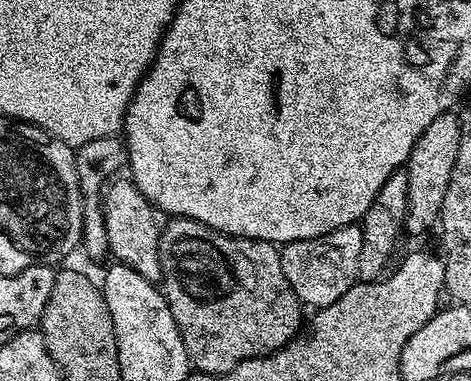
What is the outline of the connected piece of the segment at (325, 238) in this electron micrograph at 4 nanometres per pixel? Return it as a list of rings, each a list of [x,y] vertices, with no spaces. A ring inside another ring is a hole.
[[[360,223],[348,224],[339,230],[331,230],[331,234],[323,234],[319,238],[296,240],[280,249],[283,278],[291,282],[291,290],[301,299],[302,305],[316,310],[331,306],[353,284],[358,283],[359,254],[363,251],[363,234]]]

